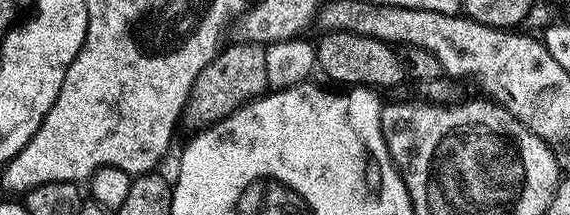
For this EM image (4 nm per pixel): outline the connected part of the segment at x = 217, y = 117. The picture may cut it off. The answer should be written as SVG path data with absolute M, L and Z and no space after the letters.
M240 41L234 46L226 45L218 50L211 64L207 64L207 68L203 68L197 77L183 115L184 121L189 121L193 128L204 128L221 122L228 114L235 113L239 107L261 97L270 89L265 46L260 42Z

